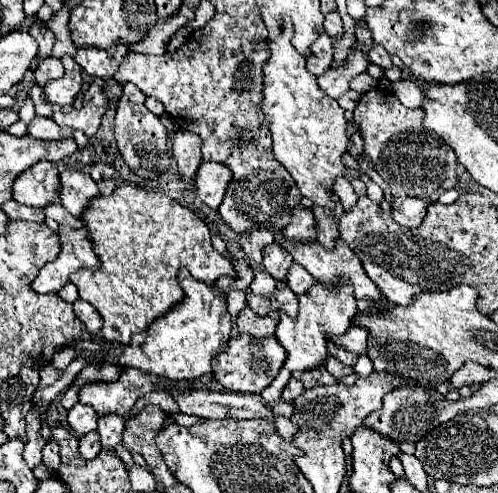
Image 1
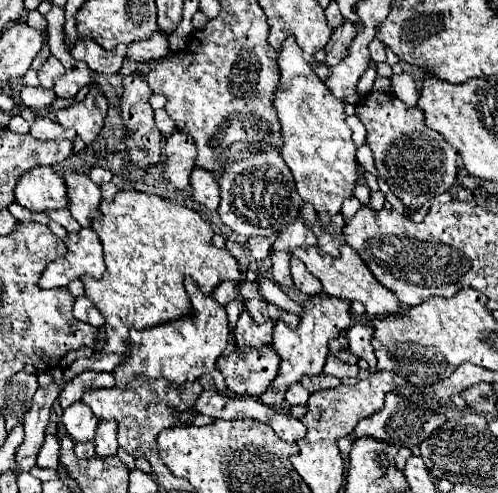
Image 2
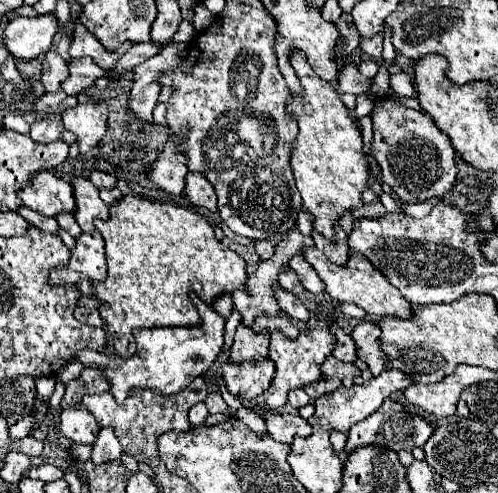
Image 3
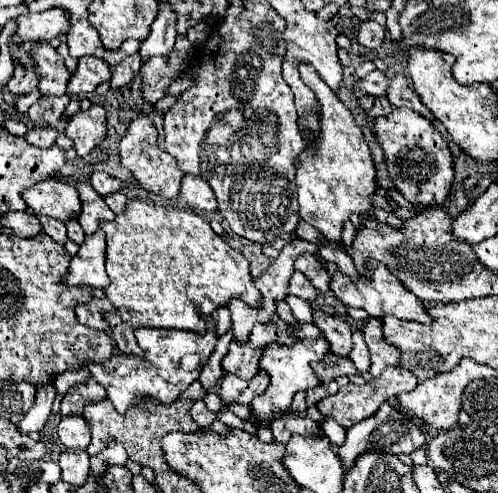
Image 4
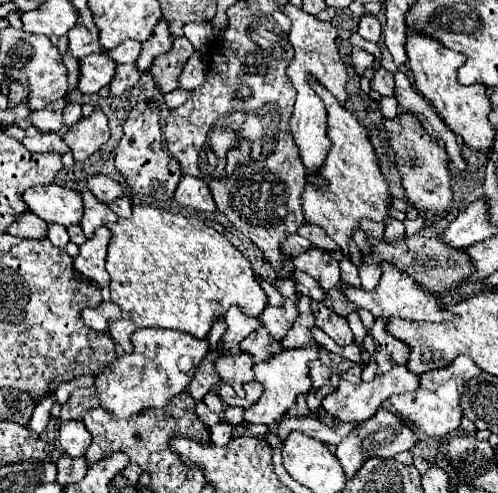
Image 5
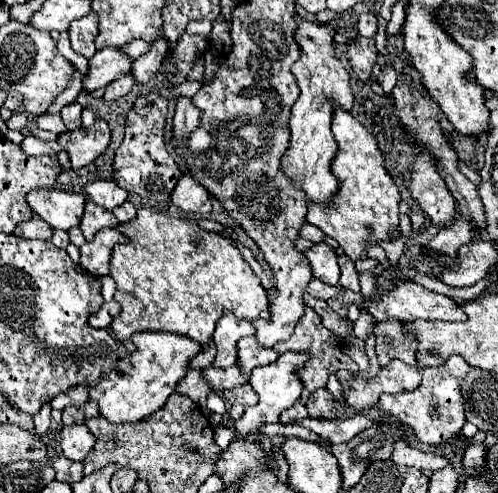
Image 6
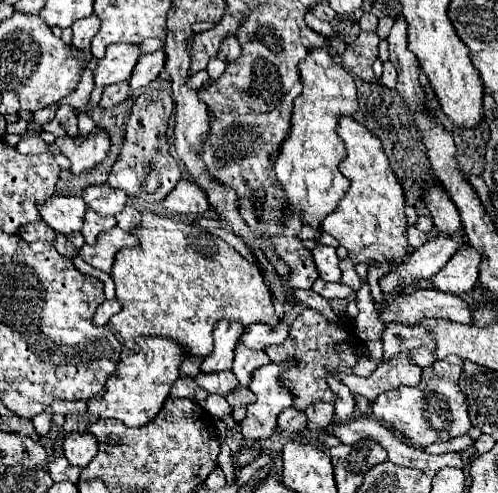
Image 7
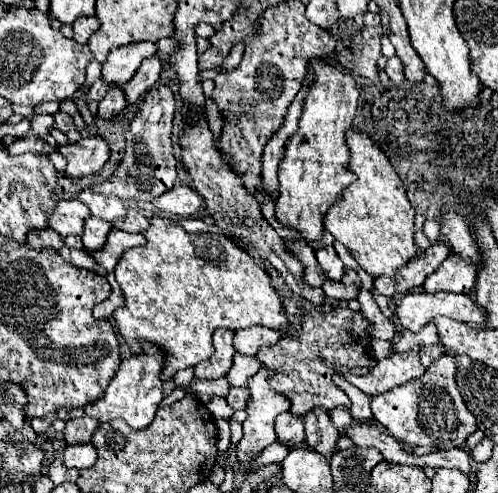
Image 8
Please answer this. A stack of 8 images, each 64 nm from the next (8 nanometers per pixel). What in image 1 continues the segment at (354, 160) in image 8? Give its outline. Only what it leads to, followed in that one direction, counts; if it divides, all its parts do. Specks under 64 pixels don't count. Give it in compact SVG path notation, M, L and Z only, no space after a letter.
M284 20L280 36L266 40L270 58L264 62L264 88L262 88L262 114L270 122L272 152L274 158L292 174L302 196L310 198L316 206L334 208L332 182L336 176L344 176L344 164L340 156L348 150L346 118L344 110L334 98L328 98L306 70L306 58L290 44L292 24Z

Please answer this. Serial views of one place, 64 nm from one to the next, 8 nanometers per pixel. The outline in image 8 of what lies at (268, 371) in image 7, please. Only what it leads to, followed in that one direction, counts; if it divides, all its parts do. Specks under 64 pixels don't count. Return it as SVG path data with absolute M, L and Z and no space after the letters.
M262 368L256 376L252 376L248 380L248 390L252 394L252 398L248 400L248 406L246 406L246 412L248 412L248 418L242 422L242 428L244 428L244 438L238 442L238 462L242 466L250 466L254 462L254 458L268 446L276 440L276 432L274 432L274 420L278 414L290 410L290 404L288 404L288 398L284 398L282 394L278 394L276 390L272 390L272 386L268 384L268 378L270 378L272 370L266 370Z

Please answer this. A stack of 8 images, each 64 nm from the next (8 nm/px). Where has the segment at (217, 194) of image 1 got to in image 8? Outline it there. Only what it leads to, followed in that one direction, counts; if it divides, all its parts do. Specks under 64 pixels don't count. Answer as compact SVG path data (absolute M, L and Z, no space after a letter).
M176 184L172 190L168 190L164 196L160 196L156 202L156 208L170 218L190 218L198 212L202 206L200 194L186 186L186 184Z

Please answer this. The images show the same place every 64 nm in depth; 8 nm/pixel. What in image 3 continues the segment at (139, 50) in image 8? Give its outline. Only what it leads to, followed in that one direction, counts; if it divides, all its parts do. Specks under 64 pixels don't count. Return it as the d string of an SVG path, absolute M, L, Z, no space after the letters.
M88 58L70 60L68 70L70 70L70 76L64 80L64 84L60 84L60 90L68 96L76 96L82 90L88 90L98 78L102 78L106 74L102 68L98 68Z

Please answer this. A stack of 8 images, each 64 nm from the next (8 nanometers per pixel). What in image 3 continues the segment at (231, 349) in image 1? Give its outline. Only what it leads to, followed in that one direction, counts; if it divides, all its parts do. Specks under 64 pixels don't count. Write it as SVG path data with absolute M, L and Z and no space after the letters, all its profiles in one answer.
M268 358L240 364L232 364L230 360L226 360L222 364L222 378L228 390L244 400L254 400L256 396L260 396L260 392L264 392L272 382L272 376L274 368Z

